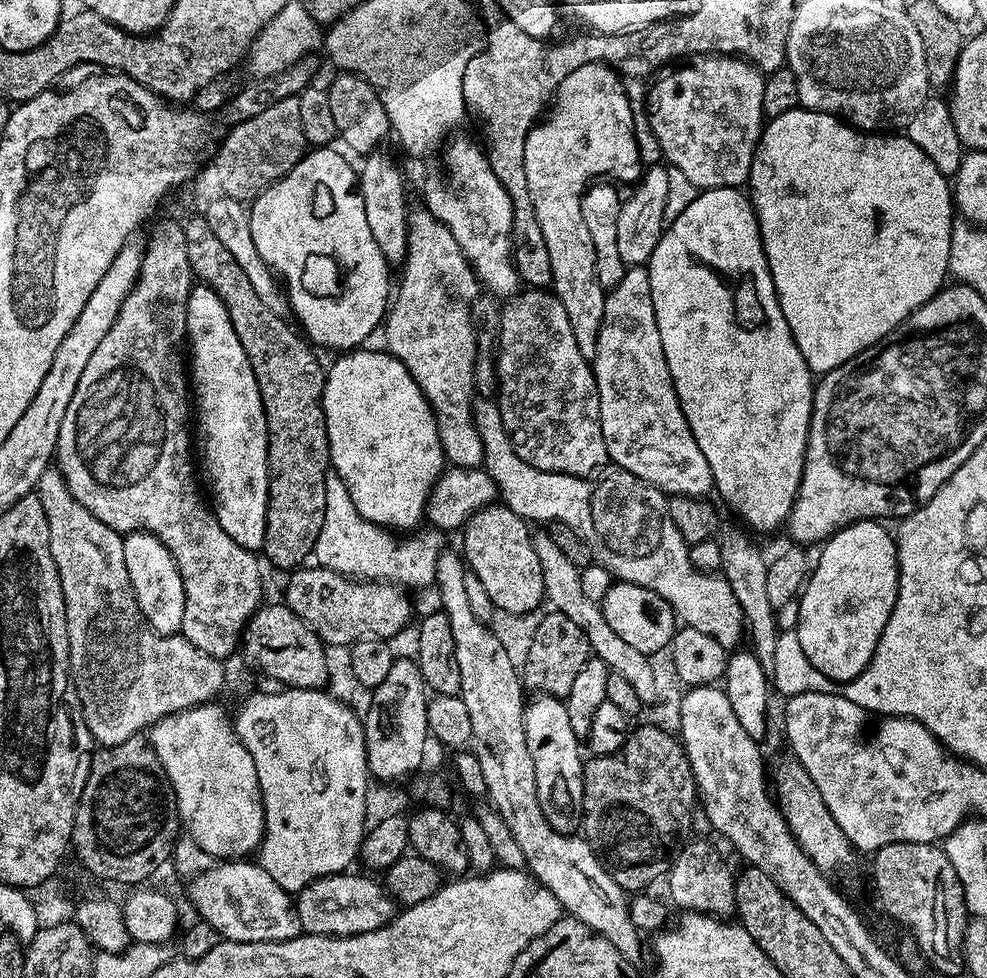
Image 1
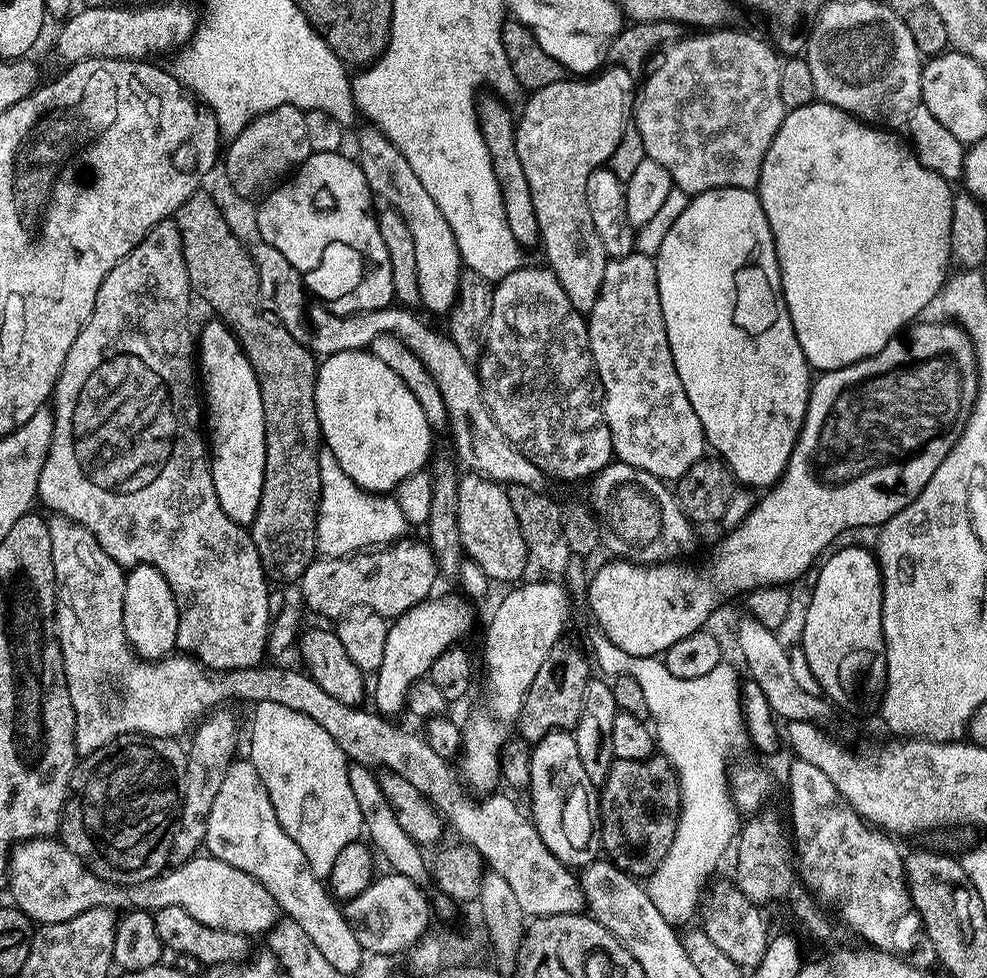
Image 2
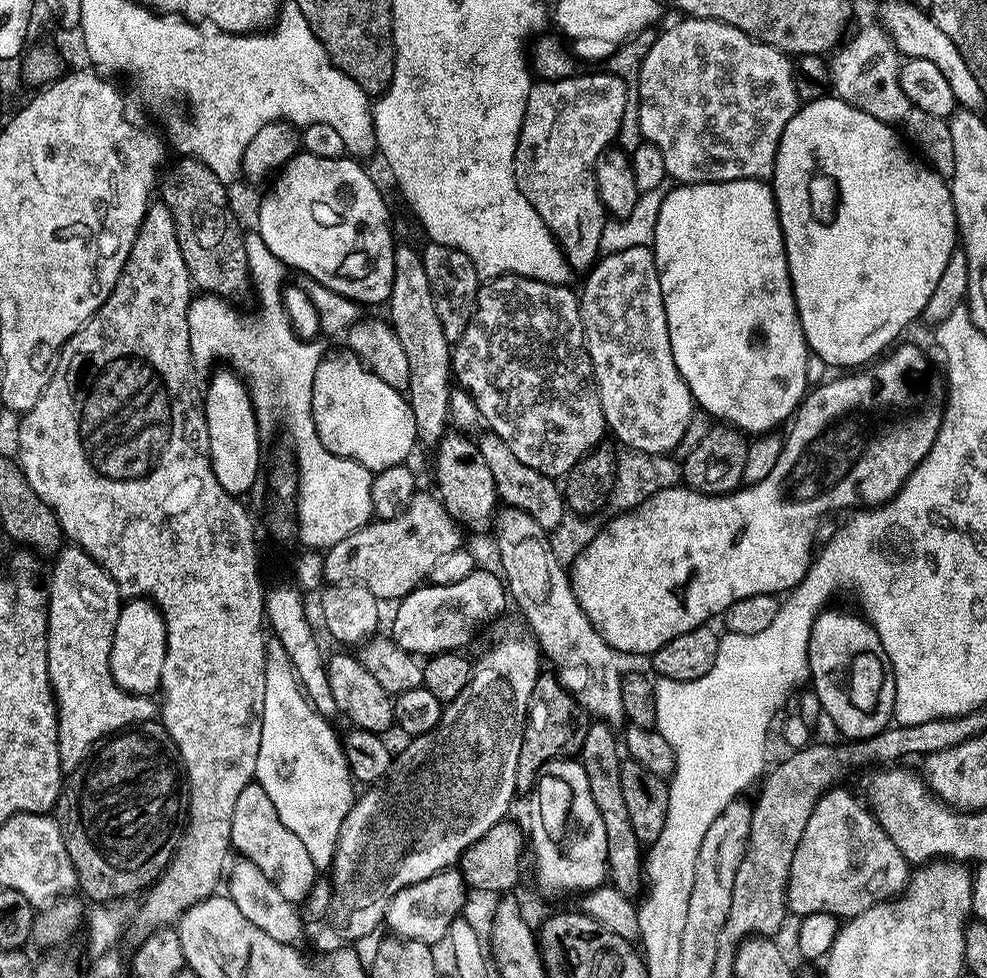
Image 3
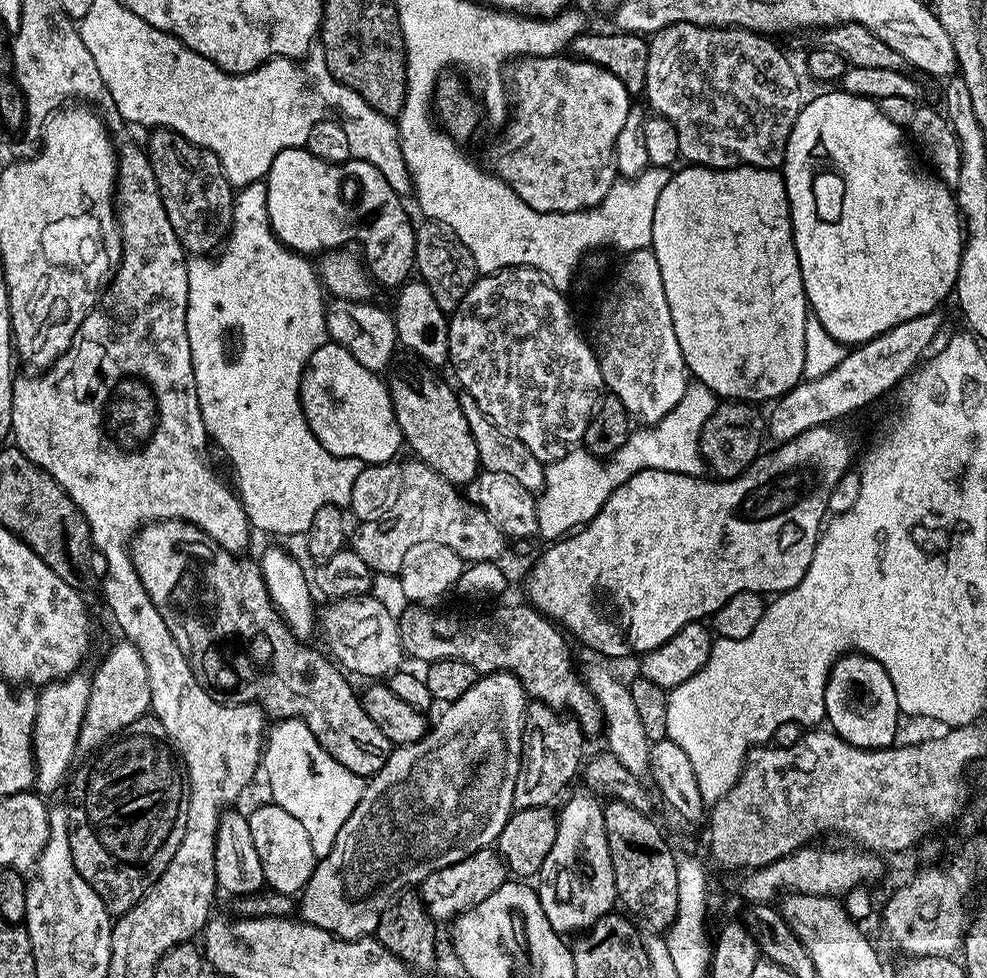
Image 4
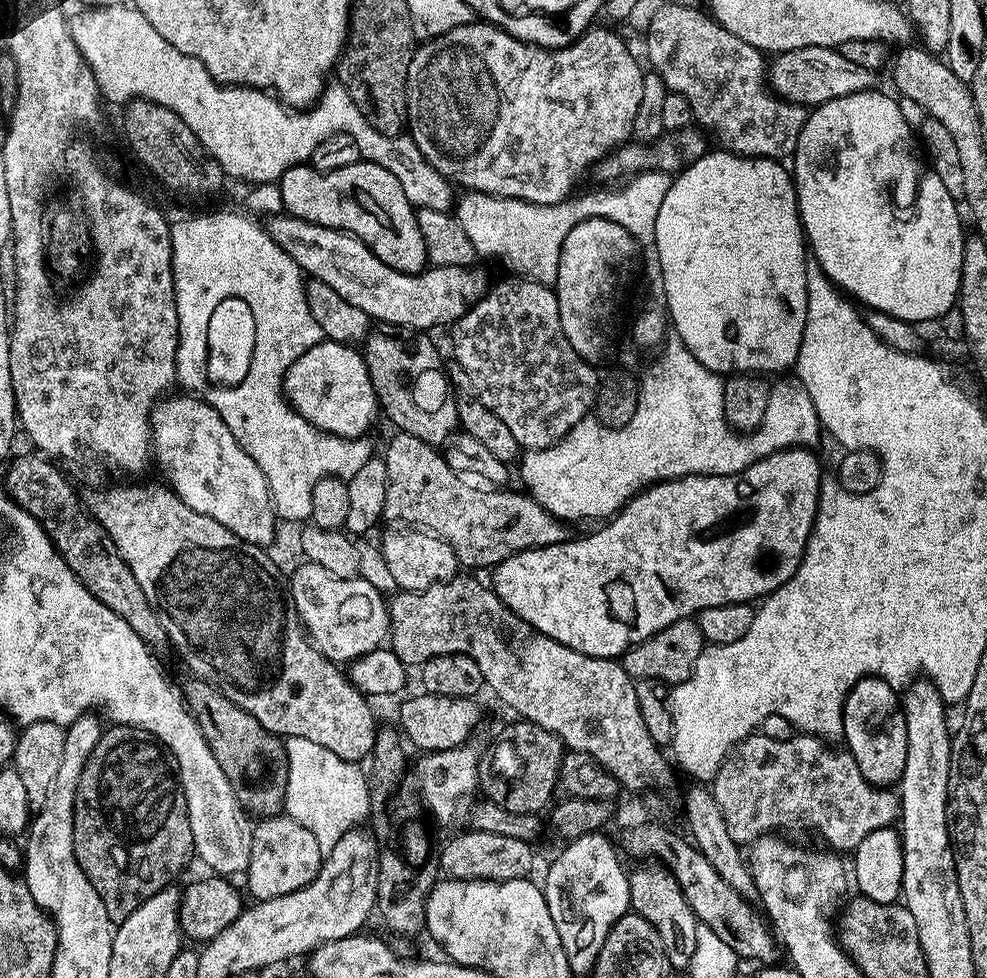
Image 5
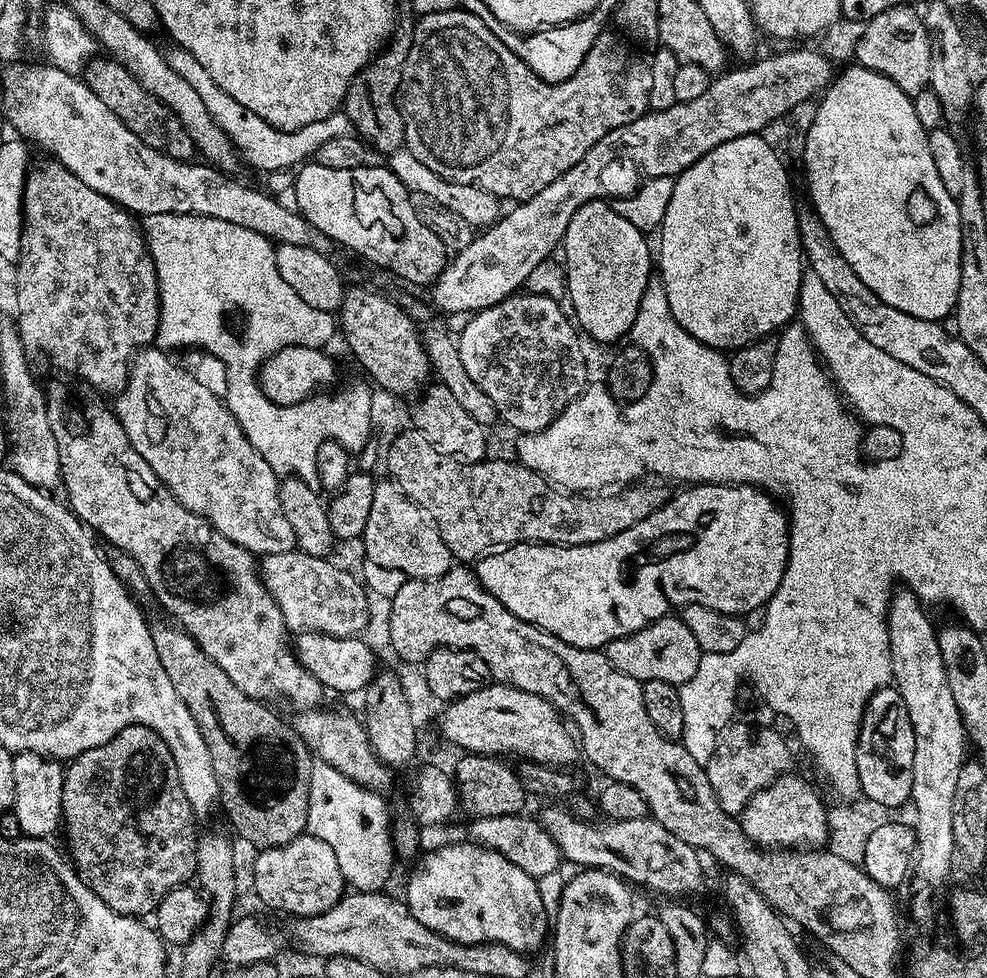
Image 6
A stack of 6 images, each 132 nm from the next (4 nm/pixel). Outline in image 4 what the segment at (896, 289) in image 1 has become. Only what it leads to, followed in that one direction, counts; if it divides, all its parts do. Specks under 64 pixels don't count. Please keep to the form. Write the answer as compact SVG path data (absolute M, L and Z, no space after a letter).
M824 90L821 96L814 97L809 104L807 101L801 107L798 118L790 130L782 175L788 195L788 209L792 215L792 237L798 254L798 266L811 315L816 316L826 333L838 343L855 346L873 340L878 334L898 326L898 322L910 322L910 318L918 318L927 312L937 311L941 307L939 304L947 296L949 299L953 295L960 269L960 255L964 252L965 237L962 235L962 217L956 206L953 189L942 183L919 159L912 160L913 149L906 143L905 129L890 122L890 118L882 114L877 101L866 96L855 96L843 90L828 91L832 90Z

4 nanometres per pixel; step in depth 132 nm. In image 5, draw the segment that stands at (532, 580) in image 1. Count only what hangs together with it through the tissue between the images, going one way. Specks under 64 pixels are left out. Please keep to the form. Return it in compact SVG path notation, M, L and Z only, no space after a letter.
M392 328L380 331L384 332L369 331L362 344L379 411L388 415L393 429L414 434L414 438L422 438L422 442L433 446L443 445L458 428L456 393L448 383L446 364L440 361L435 342L424 330Z

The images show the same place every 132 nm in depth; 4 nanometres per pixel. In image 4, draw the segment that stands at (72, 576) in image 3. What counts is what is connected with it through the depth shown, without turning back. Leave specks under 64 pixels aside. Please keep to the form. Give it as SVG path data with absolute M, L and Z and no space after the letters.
M73 674L63 680L54 680L51 684L43 685L36 697L36 717L34 718L34 734L32 735L32 757L36 767L35 791L40 794L49 794L65 787L74 763L72 759L78 756L76 747L80 741L80 732L84 728L84 715L90 702L92 681L87 675Z

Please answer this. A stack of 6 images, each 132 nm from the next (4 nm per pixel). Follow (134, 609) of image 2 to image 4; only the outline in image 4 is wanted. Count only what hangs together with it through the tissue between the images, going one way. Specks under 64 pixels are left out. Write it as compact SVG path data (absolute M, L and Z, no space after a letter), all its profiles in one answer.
M121 639L119 643L105 654L96 673L91 673L90 702L84 715L84 728L80 732L77 753L91 754L103 748L123 728L130 726L130 722L149 715L152 706L150 674L146 674L142 654L138 654L138 650L129 640Z

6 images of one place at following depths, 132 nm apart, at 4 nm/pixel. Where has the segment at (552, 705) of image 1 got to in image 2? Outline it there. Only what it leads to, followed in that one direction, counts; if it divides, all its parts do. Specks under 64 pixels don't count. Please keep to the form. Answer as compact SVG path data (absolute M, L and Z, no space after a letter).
M568 730L551 732L536 743L531 754L528 783L532 792L530 819L554 858L573 870L583 870L597 859L602 845L598 835L598 804L594 799L594 785L586 770L582 770L576 737Z

